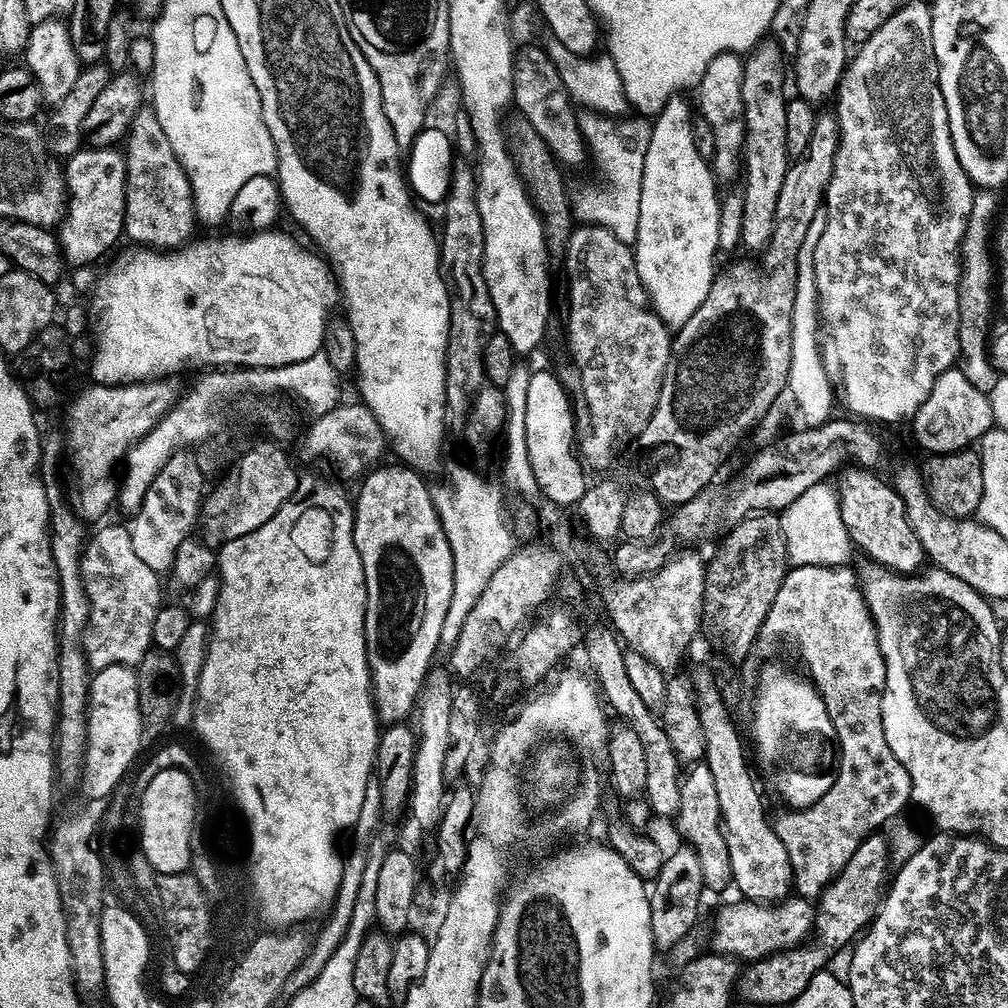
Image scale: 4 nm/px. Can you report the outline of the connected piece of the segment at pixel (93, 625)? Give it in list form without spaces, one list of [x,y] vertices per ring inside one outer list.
[[[108,524],[96,533],[91,533],[84,546],[84,557],[80,559],[80,569],[84,579],[84,592],[88,595],[88,628],[84,631],[82,651],[89,668],[99,670],[106,666],[139,665],[153,647],[154,618],[162,606],[160,600],[161,577],[134,550],[131,531],[120,524]]]

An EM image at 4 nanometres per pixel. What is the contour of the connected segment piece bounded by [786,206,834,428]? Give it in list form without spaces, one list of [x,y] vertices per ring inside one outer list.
[[[821,206],[818,214],[814,214],[814,222],[810,222],[806,238],[802,241],[802,250],[798,250],[798,276],[794,282],[793,313],[790,314],[790,368],[786,392],[787,395],[792,395],[792,400],[800,411],[799,423],[805,428],[822,426],[833,415],[834,389],[820,356],[820,295],[814,282],[814,249],[818,247],[818,238],[822,238],[822,230],[826,230],[827,213],[827,207]]]

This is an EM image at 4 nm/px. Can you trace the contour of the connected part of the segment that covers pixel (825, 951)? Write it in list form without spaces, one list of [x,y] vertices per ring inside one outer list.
[[[880,834],[866,837],[858,850],[850,854],[850,862],[842,866],[840,873],[824,887],[824,892],[818,897],[814,908],[814,935],[811,939],[803,946],[786,948],[782,952],[773,952],[762,960],[751,961],[738,977],[739,999],[741,996],[752,1004],[791,1005],[792,1000],[798,998],[802,990],[806,990],[810,978],[825,971],[827,964],[824,963],[843,944],[851,945],[872,923],[890,876],[888,852],[890,856],[890,844],[885,837],[884,840]]]

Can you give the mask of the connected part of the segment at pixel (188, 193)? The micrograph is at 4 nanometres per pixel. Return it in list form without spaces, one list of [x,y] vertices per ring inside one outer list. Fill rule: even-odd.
[[[142,106],[138,114],[134,114],[134,122],[130,126],[126,143],[122,148],[126,162],[126,182],[124,183],[124,232],[136,246],[151,246],[156,250],[179,250],[193,239],[192,231],[198,228],[196,207],[192,201],[192,187],[184,167],[178,162],[166,134],[162,130],[162,122],[158,122],[156,112],[150,106]]]

